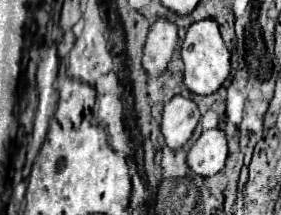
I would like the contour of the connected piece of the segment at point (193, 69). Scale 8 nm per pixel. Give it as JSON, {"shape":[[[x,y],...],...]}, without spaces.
{"shape":[[[202,19],[188,27],[186,39],[182,43],[182,61],[184,61],[184,83],[196,95],[210,95],[218,91],[224,79],[230,75],[230,51],[226,49],[218,23],[214,19]]]}

